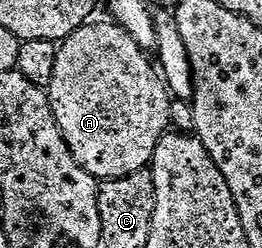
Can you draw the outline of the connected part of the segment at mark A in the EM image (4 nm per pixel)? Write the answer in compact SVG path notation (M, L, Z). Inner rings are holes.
M87 20L79 28L75 28L70 32L67 37L60 39L57 55L55 56L55 69L51 75L51 84L47 88L47 93L51 104L51 112L55 116L55 124L59 124L59 132L67 144L71 156L75 156L75 160L90 176L98 180L104 180L106 178L127 176L127 172L146 169L152 163L155 144L160 140L161 135L166 133L168 127L165 125L169 122L171 95L166 90L165 80L161 77L158 67L151 61L150 55L142 50L139 44L135 44L135 40L131 40L131 32L127 32L120 24L112 20L104 20L105 22L93 21Z

